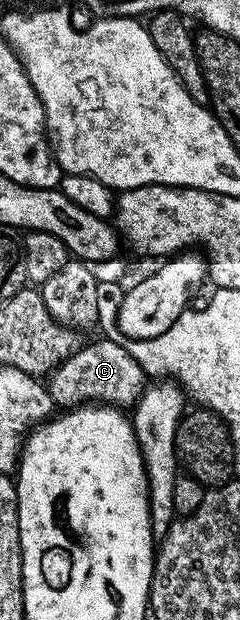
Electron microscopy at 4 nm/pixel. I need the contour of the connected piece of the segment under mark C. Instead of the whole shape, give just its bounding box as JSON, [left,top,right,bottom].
[47,341,147,407]

